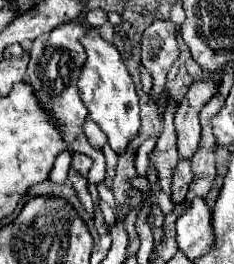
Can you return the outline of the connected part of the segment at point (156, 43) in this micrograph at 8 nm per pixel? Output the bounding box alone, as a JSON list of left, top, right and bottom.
[141,20,179,100]

